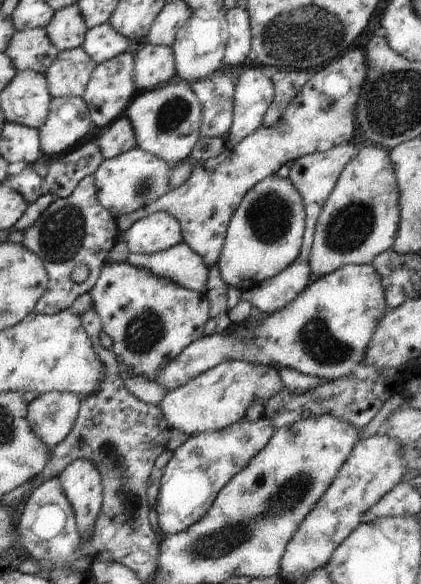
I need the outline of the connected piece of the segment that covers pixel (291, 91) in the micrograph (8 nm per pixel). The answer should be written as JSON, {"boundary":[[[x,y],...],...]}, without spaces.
{"boundary":[[[261,68],[264,76],[267,76],[274,87],[274,98],[264,114],[263,125],[272,126],[280,122],[281,114],[285,106],[301,91],[301,88],[308,82],[314,71],[292,70],[276,68]]]}

